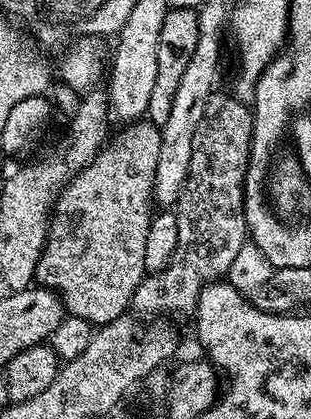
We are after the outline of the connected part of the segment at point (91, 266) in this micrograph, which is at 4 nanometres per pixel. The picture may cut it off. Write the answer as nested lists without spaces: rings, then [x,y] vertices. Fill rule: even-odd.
[[[138,119],[122,129],[125,130],[114,141],[112,138],[57,196],[49,223],[49,238],[45,241],[35,278],[38,286],[56,293],[68,316],[87,319],[94,327],[126,316],[139,283],[147,276],[143,250],[147,248],[147,231],[155,212],[153,188],[155,167],[159,167],[161,131],[148,119]]]

